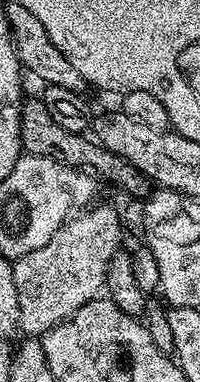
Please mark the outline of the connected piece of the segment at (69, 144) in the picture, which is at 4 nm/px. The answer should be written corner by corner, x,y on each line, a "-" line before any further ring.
27,97
20,109
22,111
20,140
25,153
41,158
51,158
65,166
89,168
95,179
101,180
103,183
106,181
110,186
119,186
124,193
131,194
132,197
139,198
139,200
145,199
151,193
150,179
145,178
128,160
124,160
124,156
116,156
116,152
108,152
108,148
98,145
97,141
91,140
86,134
68,132
68,128
60,128
60,124
56,124
56,120
52,120
48,108
44,108
41,97

